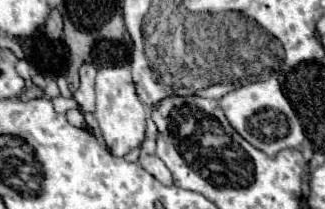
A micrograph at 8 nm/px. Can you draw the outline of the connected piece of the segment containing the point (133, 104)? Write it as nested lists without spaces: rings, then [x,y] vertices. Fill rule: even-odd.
[[[102,66],[96,74],[96,112],[102,136],[106,140],[106,148],[116,154],[124,156],[130,148],[138,148],[144,140],[146,130],[146,106],[140,104],[136,96],[136,84],[132,84],[132,74],[124,66]]]

